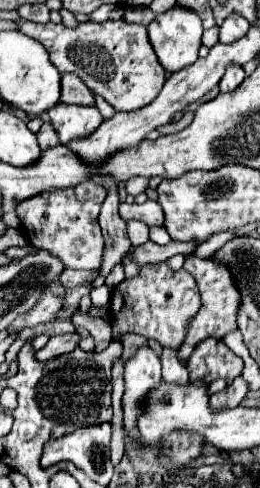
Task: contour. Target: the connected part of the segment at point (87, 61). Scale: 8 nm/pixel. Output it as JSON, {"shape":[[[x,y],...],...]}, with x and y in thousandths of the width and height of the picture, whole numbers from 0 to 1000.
{"shape":[[[100,39],[69,43],[69,55],[92,72],[162,88],[192,113],[192,125],[231,150],[300,154],[323,174],[415,207],[446,227],[523,227],[569,215],[615,191],[638,145],[615,137],[600,109],[569,84],[554,51],[454,43],[400,47],[308,47],[292,59],[262,59],[238,47],[123,47]]]}

